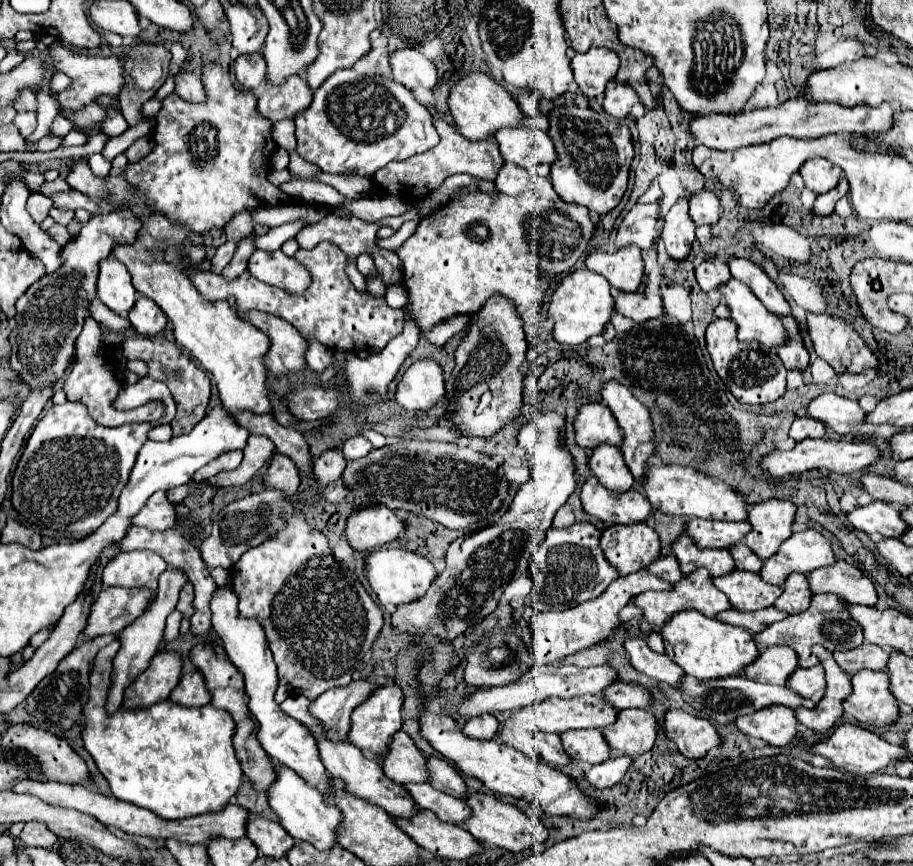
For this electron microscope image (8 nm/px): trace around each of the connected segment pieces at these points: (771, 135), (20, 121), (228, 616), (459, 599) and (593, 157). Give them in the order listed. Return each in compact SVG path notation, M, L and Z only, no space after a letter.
M801 97L789 99L781 107L773 109L755 109L755 111L741 111L731 115L703 115L695 117L691 131L697 135L697 139L713 149L731 151L741 149L747 145L767 143L781 135L789 135L795 139L807 139L807 137L823 137L829 133L857 133L857 135L875 135L889 131L893 127L893 111L889 105L855 105L855 107L839 107L833 103L817 103L817 107L809 107Z
M29 111L29 113L17 113L15 125L17 125L17 129L21 131L23 137L29 137L29 135L35 131L35 127L37 127L35 113L33 113L33 111Z
M231 583L217 587L217 591L213 593L213 597L209 601L209 607L213 613L211 623L213 623L215 633L221 637L231 663L239 669L239 673L245 679L249 711L259 723L259 735L257 735L259 743L273 761L285 763L297 775L301 775L309 785L317 787L319 791L327 791L327 783L331 781L331 775L327 775L327 771L319 759L315 737L309 733L309 729L305 725L301 725L299 721L289 717L285 711L281 711L281 707L273 699L275 689L277 689L277 669L275 669L275 661L269 651L267 639L265 639L265 629L257 619L241 617L237 605L239 605L239 595L235 593Z
M539 413L535 419L531 419L527 425L523 425L519 429L517 441L527 451L531 479L517 489L509 511L495 525L491 525L489 529L475 531L467 537L457 537L449 545L447 555L445 555L445 571L437 575L437 579L433 581L433 587L429 587L429 591L423 597L419 597L417 601L399 605L395 609L395 613L391 615L391 625L397 631L413 633L413 635L427 637L427 639L431 639L431 637L435 637L435 639L437 637L439 639L455 639L457 635L467 631L473 623L487 617L497 607L497 601L503 595L503 589L511 581L515 581L521 573L527 571L531 555L545 541L545 533L551 527L555 513L559 511L559 507L565 505L567 497L575 489L575 479L573 479L575 467L573 467L569 451L565 447L561 447L563 433L565 433L565 417L559 415L559 413Z
M577 105L555 107L547 117L547 135L557 149L557 161L551 165L551 181L557 195L567 203L585 205L599 215L615 209L627 189L629 167L635 157L629 127L617 121L603 121L597 111Z

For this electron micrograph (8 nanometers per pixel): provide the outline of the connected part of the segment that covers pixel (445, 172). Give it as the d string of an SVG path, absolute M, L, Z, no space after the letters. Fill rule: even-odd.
M437 119L433 125L441 137L441 143L437 147L433 147L425 153L413 155L405 161L393 161L385 169L379 169L375 175L369 175L369 181L377 187L379 193L395 195L395 197L401 197L405 203L413 203L413 201L433 193L443 183L445 177L455 175L455 173L469 173L473 177L489 179L489 181L495 179L497 171L501 169L503 157L499 153L497 141L493 137L489 137L485 141L469 141L453 125L449 125L441 119Z

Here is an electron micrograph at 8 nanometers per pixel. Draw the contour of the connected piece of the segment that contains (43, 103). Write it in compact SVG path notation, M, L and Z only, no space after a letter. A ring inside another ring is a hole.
M37 91L35 95L37 95L37 101L39 101L39 113L37 113L39 129L37 129L27 141L37 141L37 139L45 137L45 135L49 133L49 129L51 129L51 121L53 121L55 115L57 115L57 109L59 109L59 105L55 103L55 99L53 99L49 93Z

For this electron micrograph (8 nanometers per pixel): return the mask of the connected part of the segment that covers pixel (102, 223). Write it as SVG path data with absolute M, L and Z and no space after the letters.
M125 209L103 211L91 217L81 233L61 249L61 267L33 283L17 301L15 325L9 335L9 361L11 369L31 387L31 391L51 385L65 375L75 355L75 339L89 315L89 301L97 295L97 261L109 255L117 243L135 243L139 227L137 217Z

